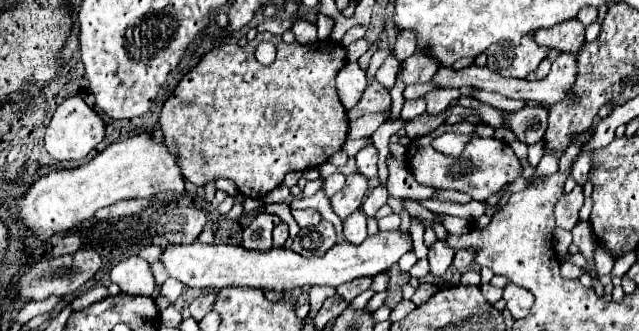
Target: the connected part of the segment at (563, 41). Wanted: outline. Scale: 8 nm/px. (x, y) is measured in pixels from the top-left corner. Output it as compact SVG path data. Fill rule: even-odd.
M572 18L570 22L562 22L562 26L552 26L550 30L536 30L534 40L540 46L576 54L584 44L584 26L578 22L578 18Z

